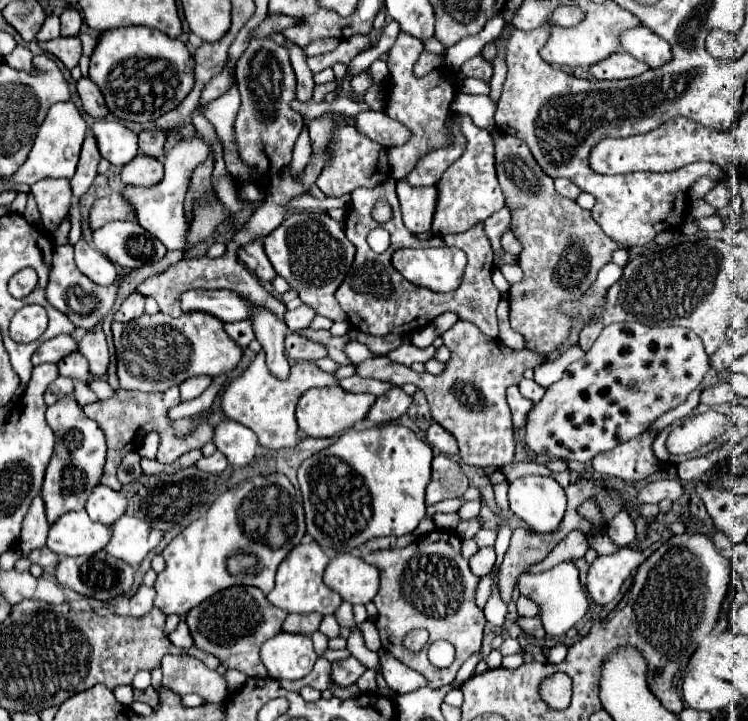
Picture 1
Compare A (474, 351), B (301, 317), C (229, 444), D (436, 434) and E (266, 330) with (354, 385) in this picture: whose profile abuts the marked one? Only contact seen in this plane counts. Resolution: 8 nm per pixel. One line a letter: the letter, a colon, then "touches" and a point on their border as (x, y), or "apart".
A: touches (374, 378)
B: apart
C: apart
D: apart
E: apart

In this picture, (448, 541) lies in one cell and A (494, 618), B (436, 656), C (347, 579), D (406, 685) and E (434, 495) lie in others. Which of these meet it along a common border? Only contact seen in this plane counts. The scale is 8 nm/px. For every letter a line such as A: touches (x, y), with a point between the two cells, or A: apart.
A: touches (484, 615)
B: touches (434, 663)
C: touches (378, 572)
D: touches (406, 665)
E: apart

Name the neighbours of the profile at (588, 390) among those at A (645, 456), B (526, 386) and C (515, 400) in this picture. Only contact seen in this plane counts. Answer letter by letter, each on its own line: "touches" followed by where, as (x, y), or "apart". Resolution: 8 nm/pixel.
A: touches (619, 444)
B: touches (542, 396)
C: touches (527, 414)

